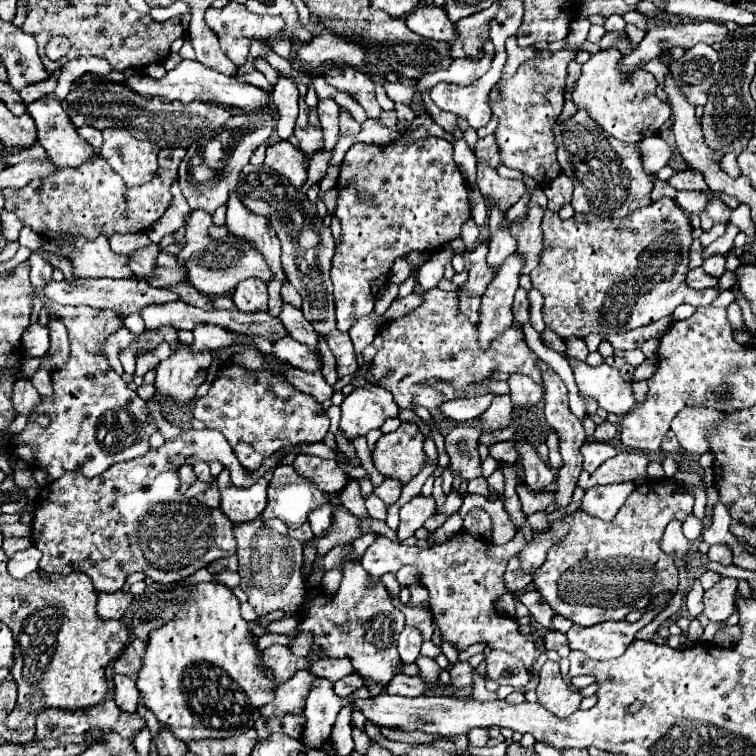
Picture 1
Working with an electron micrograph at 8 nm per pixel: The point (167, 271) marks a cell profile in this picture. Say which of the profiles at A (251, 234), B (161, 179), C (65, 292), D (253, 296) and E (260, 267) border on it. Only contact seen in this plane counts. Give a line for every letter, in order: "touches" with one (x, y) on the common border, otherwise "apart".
A: apart
B: apart
C: touches (149, 284)
D: apart
E: touches (186, 272)

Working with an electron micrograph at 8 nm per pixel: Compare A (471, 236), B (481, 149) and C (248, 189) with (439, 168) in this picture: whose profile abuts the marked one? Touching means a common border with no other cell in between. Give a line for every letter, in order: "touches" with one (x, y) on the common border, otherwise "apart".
A: touches (462, 225)
B: apart
C: touches (333, 293)

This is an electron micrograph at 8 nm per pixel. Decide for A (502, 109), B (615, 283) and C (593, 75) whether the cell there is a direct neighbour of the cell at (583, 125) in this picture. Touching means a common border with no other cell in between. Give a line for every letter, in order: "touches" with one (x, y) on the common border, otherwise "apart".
A: touches (556, 146)
B: touches (616, 217)
C: touches (604, 129)

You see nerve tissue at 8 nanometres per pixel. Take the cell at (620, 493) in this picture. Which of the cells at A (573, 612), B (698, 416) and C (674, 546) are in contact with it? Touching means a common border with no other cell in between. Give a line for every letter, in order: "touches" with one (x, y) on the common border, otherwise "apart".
A: touches (614, 515)
B: apart
C: apart

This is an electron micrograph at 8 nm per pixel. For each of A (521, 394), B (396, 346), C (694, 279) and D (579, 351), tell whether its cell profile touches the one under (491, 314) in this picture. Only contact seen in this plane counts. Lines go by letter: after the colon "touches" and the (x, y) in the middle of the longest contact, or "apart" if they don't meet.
A: apart
B: touches (492, 341)
C: apart
D: apart

